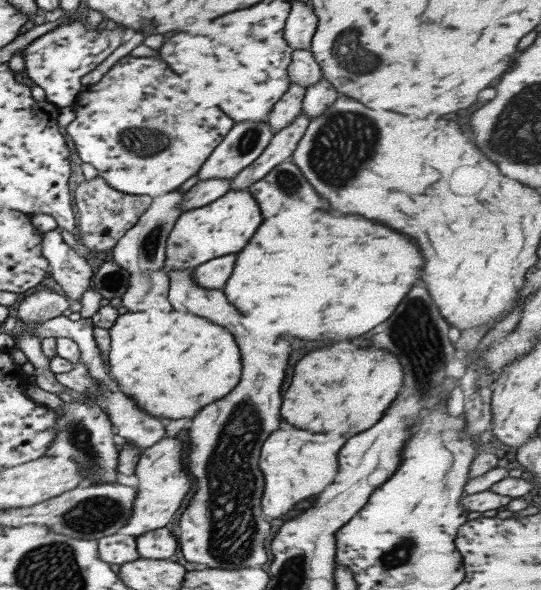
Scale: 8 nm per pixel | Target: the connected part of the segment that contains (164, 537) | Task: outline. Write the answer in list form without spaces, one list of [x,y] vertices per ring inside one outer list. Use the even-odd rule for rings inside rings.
[[[167,528],[154,529],[136,537],[137,551],[141,558],[168,560],[177,551],[178,540]]]

